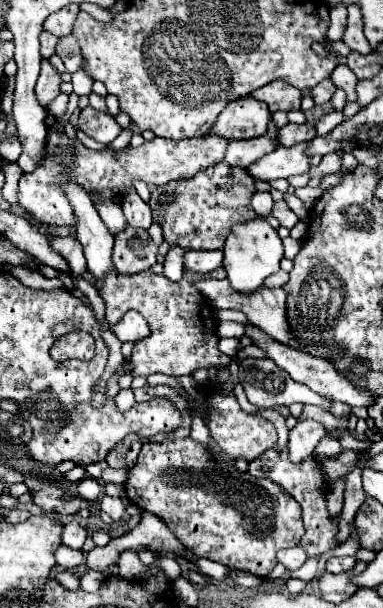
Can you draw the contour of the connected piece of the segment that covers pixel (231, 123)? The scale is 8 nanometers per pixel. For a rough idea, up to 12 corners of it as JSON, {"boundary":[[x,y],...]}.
{"boundary":[[240,97],[218,115],[210,133],[266,135],[270,111]]}

